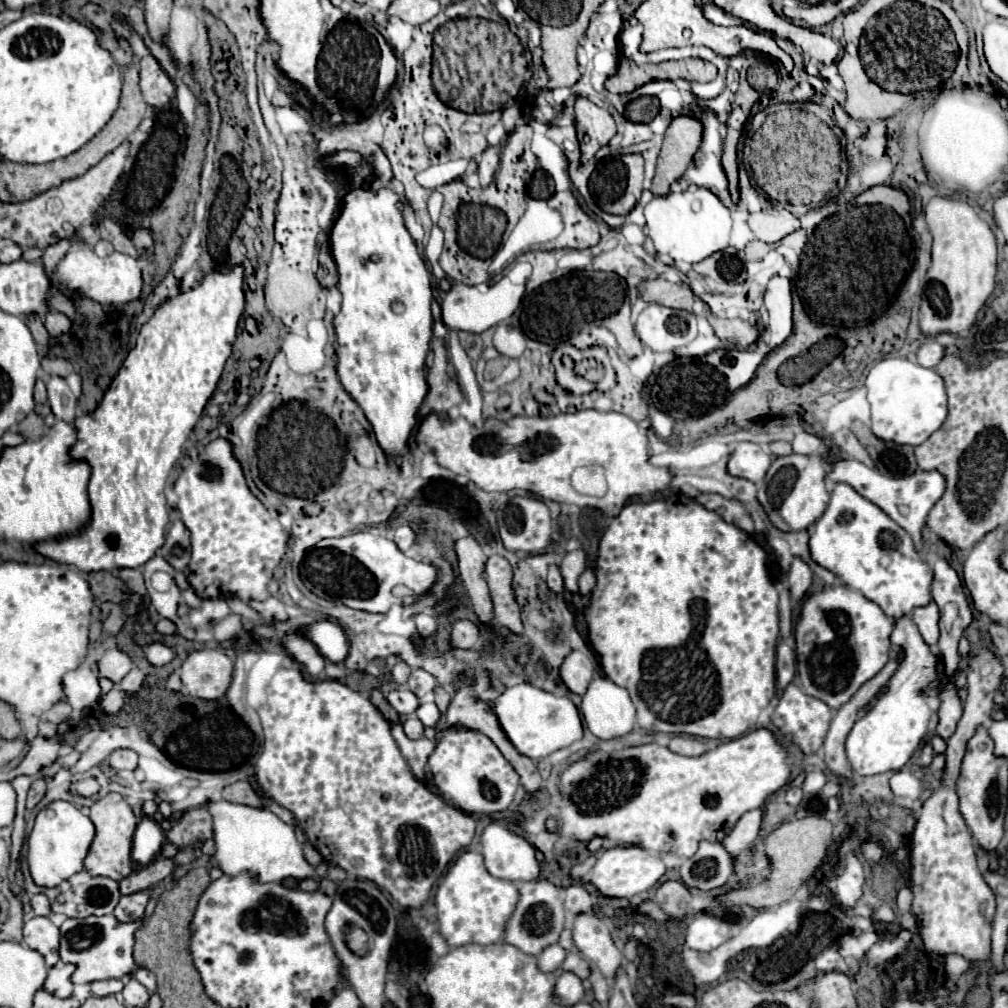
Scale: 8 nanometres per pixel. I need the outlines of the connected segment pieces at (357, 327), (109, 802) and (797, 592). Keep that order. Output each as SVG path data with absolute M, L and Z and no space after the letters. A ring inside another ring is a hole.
M335 151L325 159L325 165L329 169L347 167L351 177L351 191L347 193L341 215L331 229L331 251L339 269L339 289L343 295L341 311L333 319L333 327L337 335L335 369L345 391L353 397L353 401L363 409L365 417L369 419L385 457L389 459L389 463L395 463L399 457L409 455L407 441L413 429L417 427L417 413L429 391L423 369L427 365L429 343L433 337L431 333L433 291L431 291L431 275L427 271L425 259L403 225L399 197L391 189L381 189L379 181L373 183L373 189L377 189L377 193L363 191L361 163L363 163L363 155L357 151ZM395 303L403 305L401 313L393 311Z
M109 793L103 799L95 801L89 809L89 819L95 825L95 839L89 847L89 853L85 857L85 871L91 877L103 875L111 877L115 881L121 881L133 873L133 861L131 861L131 841L137 827L137 819L127 805L127 801L119 793Z
M793 557L791 569L789 569L789 589L793 599L799 601L805 597L807 589L811 587L811 579L813 579L813 573L809 565L801 557Z

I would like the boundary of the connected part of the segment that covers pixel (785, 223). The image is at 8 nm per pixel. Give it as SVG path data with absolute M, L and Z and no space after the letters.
M769 205L759 213L749 215L749 227L753 229L755 237L765 243L777 243L785 235L797 231L801 227L799 217L793 215L789 207Z

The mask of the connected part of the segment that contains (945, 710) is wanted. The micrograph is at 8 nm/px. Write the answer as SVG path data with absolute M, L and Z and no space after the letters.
M947 683L941 691L941 707L939 707L939 723L937 723L937 733L947 741L955 733L955 725L961 719L963 705L957 697L957 689L953 683Z

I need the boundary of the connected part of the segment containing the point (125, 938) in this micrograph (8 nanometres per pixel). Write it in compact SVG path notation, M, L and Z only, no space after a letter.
M101 915L101 917L87 917L87 919L65 919L61 925L61 947L59 955L61 961L77 965L73 973L73 983L93 983L105 979L125 979L135 973L137 963L133 959L133 945L135 933L141 927L139 921L121 923L115 915Z

